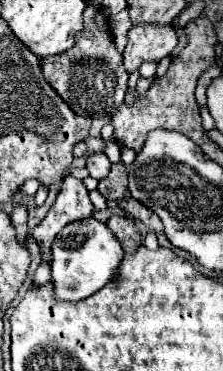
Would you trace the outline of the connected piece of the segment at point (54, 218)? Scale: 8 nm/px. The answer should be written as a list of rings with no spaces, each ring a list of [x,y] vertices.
[[[65,176],[63,186],[61,186],[47,218],[39,226],[35,226],[29,234],[37,242],[43,244],[43,254],[49,256],[51,242],[61,232],[61,228],[71,222],[89,218],[91,214],[93,214],[93,204],[89,200],[89,192],[83,186],[83,182],[73,176]]]

